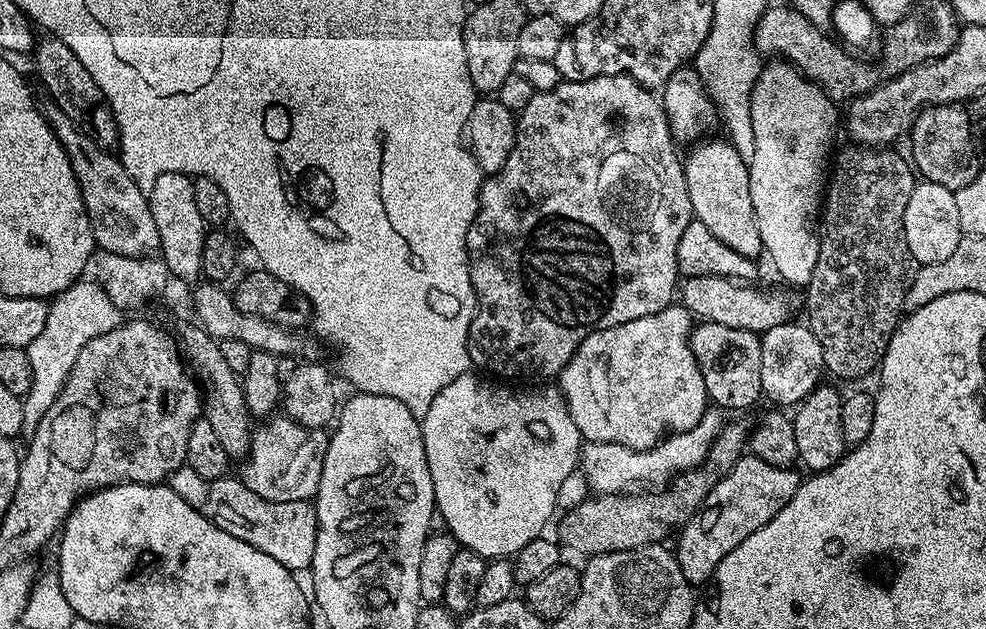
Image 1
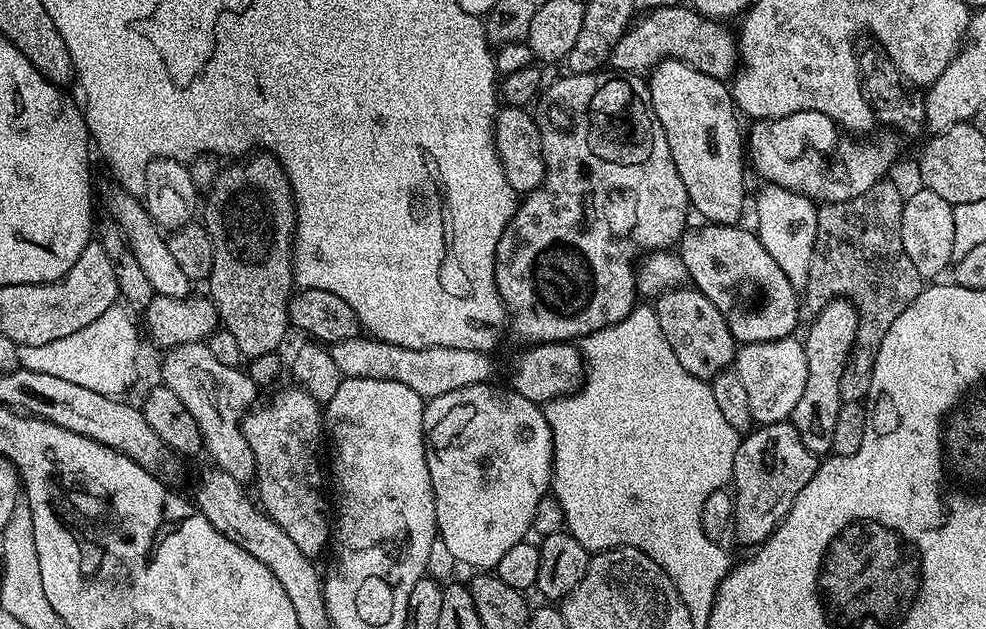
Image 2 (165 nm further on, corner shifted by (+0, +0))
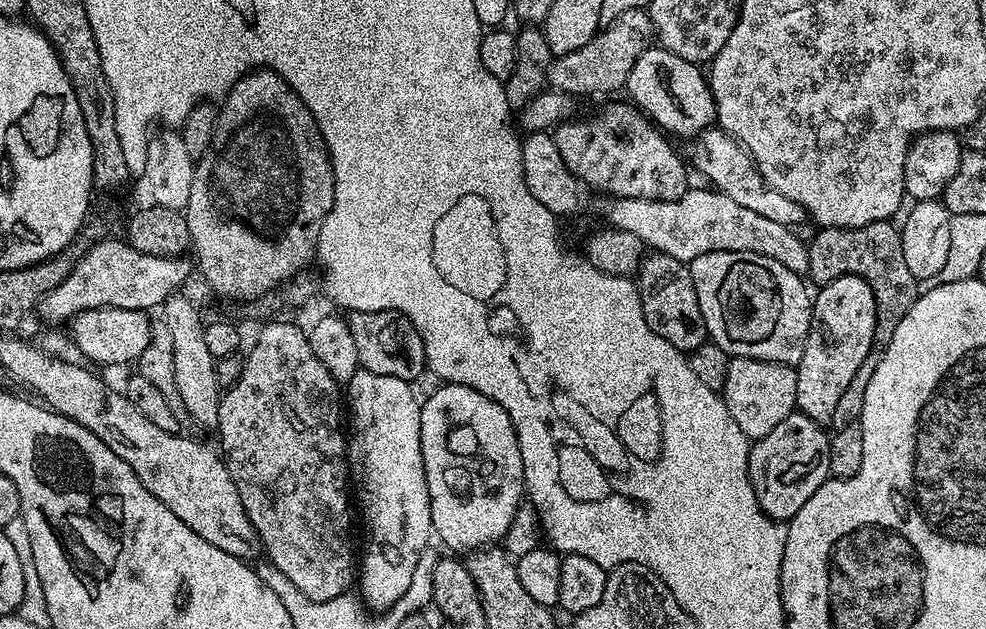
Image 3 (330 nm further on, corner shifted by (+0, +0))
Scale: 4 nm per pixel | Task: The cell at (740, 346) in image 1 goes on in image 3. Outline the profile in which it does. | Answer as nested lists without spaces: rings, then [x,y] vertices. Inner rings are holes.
[[[658,251],[645,255],[640,261],[638,287],[642,314],[654,334],[666,338],[670,346],[685,354],[691,354],[698,346],[706,343],[708,331],[704,325],[702,310],[698,306],[698,294],[694,290],[692,275],[688,273],[685,261],[675,260]]]

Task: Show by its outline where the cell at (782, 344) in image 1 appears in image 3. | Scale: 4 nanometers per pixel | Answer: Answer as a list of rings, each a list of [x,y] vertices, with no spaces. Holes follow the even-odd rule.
[[[745,356],[731,357],[722,395],[724,405],[730,410],[730,418],[738,422],[738,430],[742,430],[749,441],[755,442],[770,434],[770,430],[774,430],[774,426],[778,426],[778,422],[796,408],[796,369],[787,364]]]

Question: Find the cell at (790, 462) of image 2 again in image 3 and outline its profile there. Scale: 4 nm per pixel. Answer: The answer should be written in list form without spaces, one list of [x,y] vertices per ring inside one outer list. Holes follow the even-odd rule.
[[[793,410],[789,416],[782,418],[782,422],[778,422],[778,426],[774,426],[774,430],[770,430],[770,434],[766,434],[749,447],[748,477],[758,498],[758,506],[770,519],[781,522],[792,520],[794,514],[798,514],[798,510],[802,510],[802,506],[810,502],[814,490],[821,488],[830,479],[829,439],[829,433],[821,424],[806,418],[806,414]]]

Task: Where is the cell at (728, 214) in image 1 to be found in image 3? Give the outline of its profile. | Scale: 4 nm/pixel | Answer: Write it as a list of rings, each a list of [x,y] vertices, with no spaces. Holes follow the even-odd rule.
[[[653,46],[644,51],[644,53],[634,62],[634,70],[630,70],[630,78],[626,85],[626,93],[633,105],[641,113],[646,114],[647,119],[651,121],[656,128],[665,133],[676,136],[688,136],[695,138],[709,127],[716,119],[716,103],[712,97],[712,86],[707,75],[700,73],[701,69],[690,61],[680,58],[678,54],[668,52],[661,46]]]

